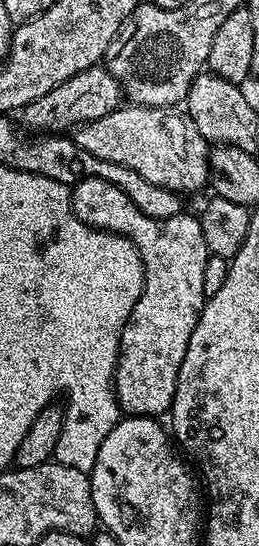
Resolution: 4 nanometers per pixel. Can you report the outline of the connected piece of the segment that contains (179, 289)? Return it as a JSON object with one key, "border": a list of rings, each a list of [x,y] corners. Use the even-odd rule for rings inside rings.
{"border":[[[85,178],[75,182],[70,196],[70,206],[74,215],[84,224],[106,230],[110,234],[119,234],[130,238],[140,252],[144,268],[144,284],[140,300],[126,321],[122,333],[122,348],[118,352],[118,368],[114,372],[114,395],[118,397],[119,407],[130,416],[162,416],[174,403],[176,384],[180,376],[180,364],[184,364],[184,352],[188,352],[188,340],[206,305],[208,295],[204,292],[204,264],[212,256],[204,244],[204,228],[197,217],[183,212],[171,218],[153,218],[144,216],[132,200],[116,184],[99,178]]]}

